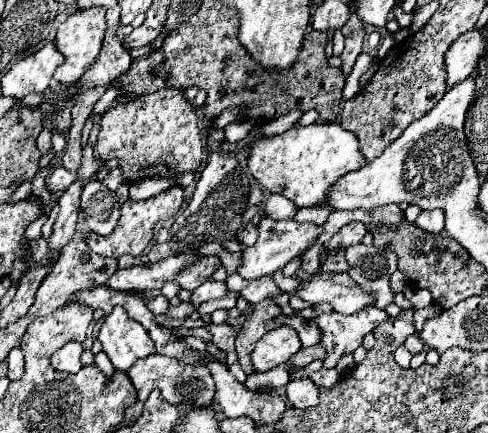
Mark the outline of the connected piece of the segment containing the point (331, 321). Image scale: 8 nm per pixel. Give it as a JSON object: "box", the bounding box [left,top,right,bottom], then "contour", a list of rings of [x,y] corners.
{"box":[314,305,390,367],"contour":[[[314,305],[316,325],[322,331],[322,345],[328,351],[328,357],[324,361],[326,367],[334,367],[336,361],[344,353],[352,353],[364,339],[364,335],[372,333],[374,327],[382,321],[388,321],[390,315],[374,305],[368,305],[362,313],[354,315],[342,315],[330,309],[330,305]]]}

